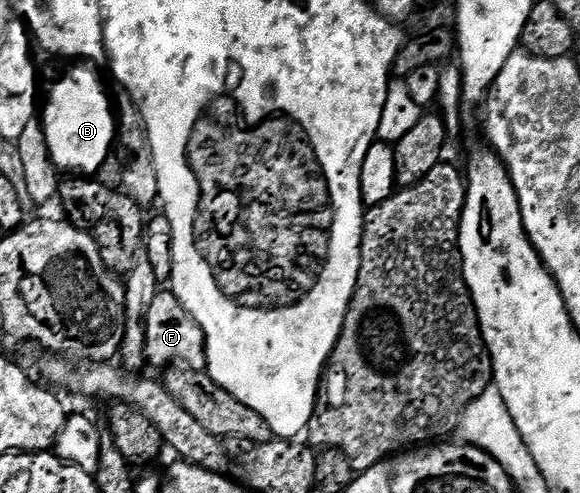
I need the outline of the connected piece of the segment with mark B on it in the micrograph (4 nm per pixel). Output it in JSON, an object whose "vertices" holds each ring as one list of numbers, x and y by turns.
{"vertices":[[87,65,72,67,75,68,52,89,51,96,48,99,46,96,41,122,47,148,56,168,91,177,106,165,111,155,111,146,116,146,117,111,97,72,90,71]]}

